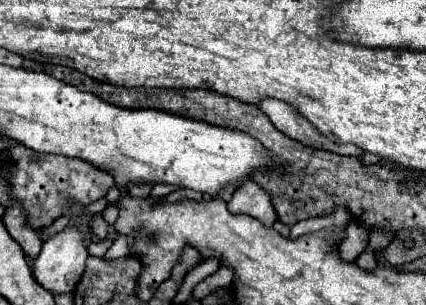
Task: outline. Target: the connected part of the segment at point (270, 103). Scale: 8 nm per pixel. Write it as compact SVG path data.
M261 100L259 108L263 110L263 114L273 122L273 126L287 134L293 140L299 140L307 146L315 146L315 148L323 148L335 154L343 154L343 156L363 156L363 150L357 146L349 146L349 144L335 144L329 142L325 136L321 136L319 132L315 132L315 128L303 118L299 116L289 104L279 102L279 100Z

